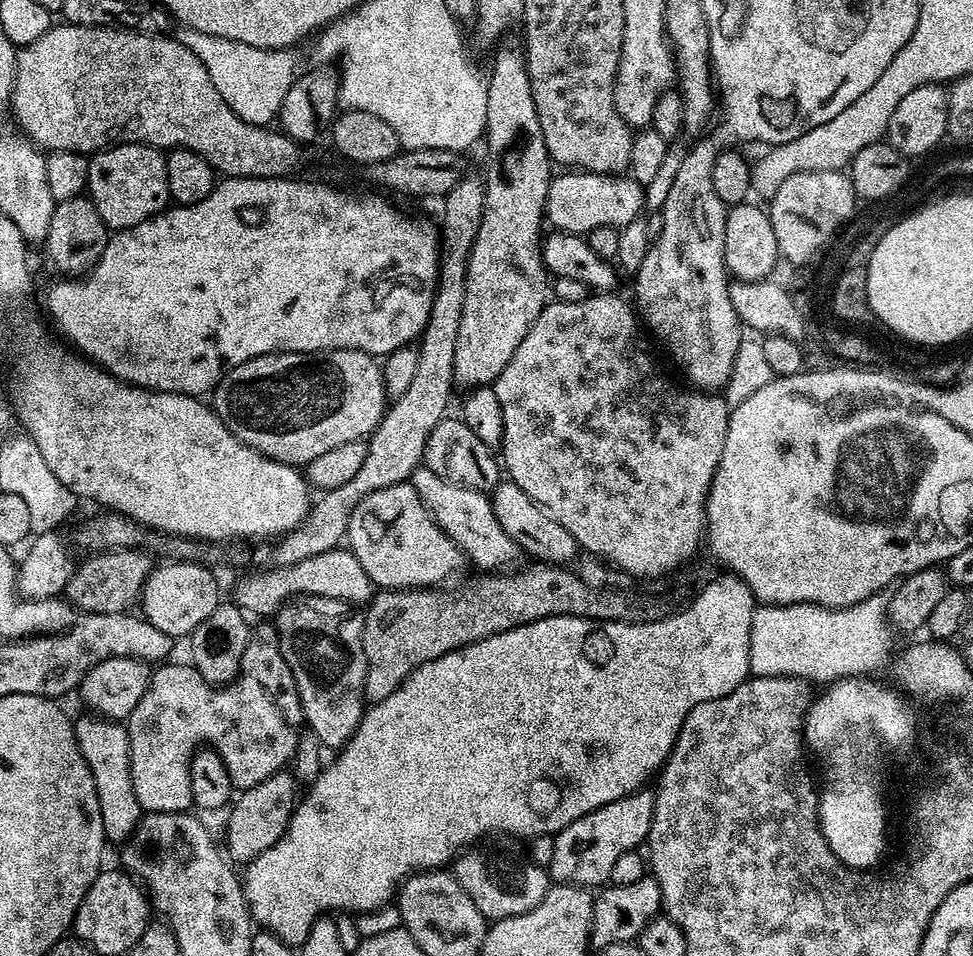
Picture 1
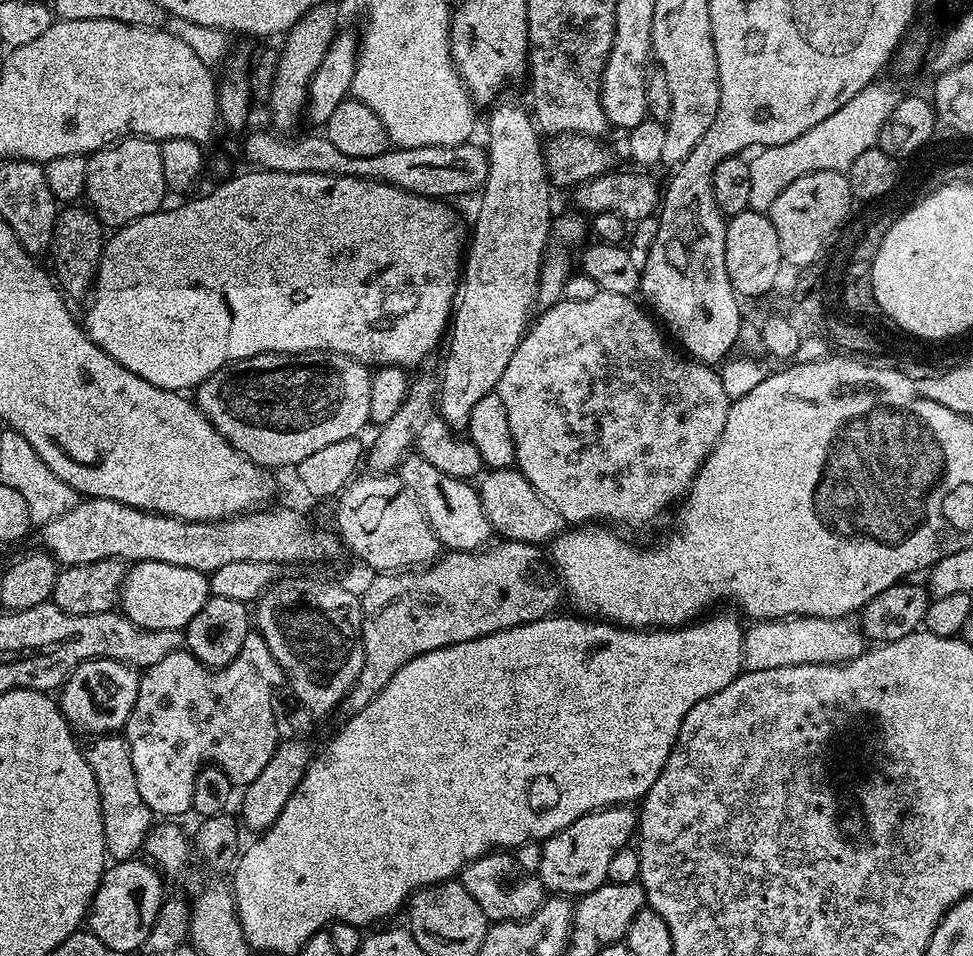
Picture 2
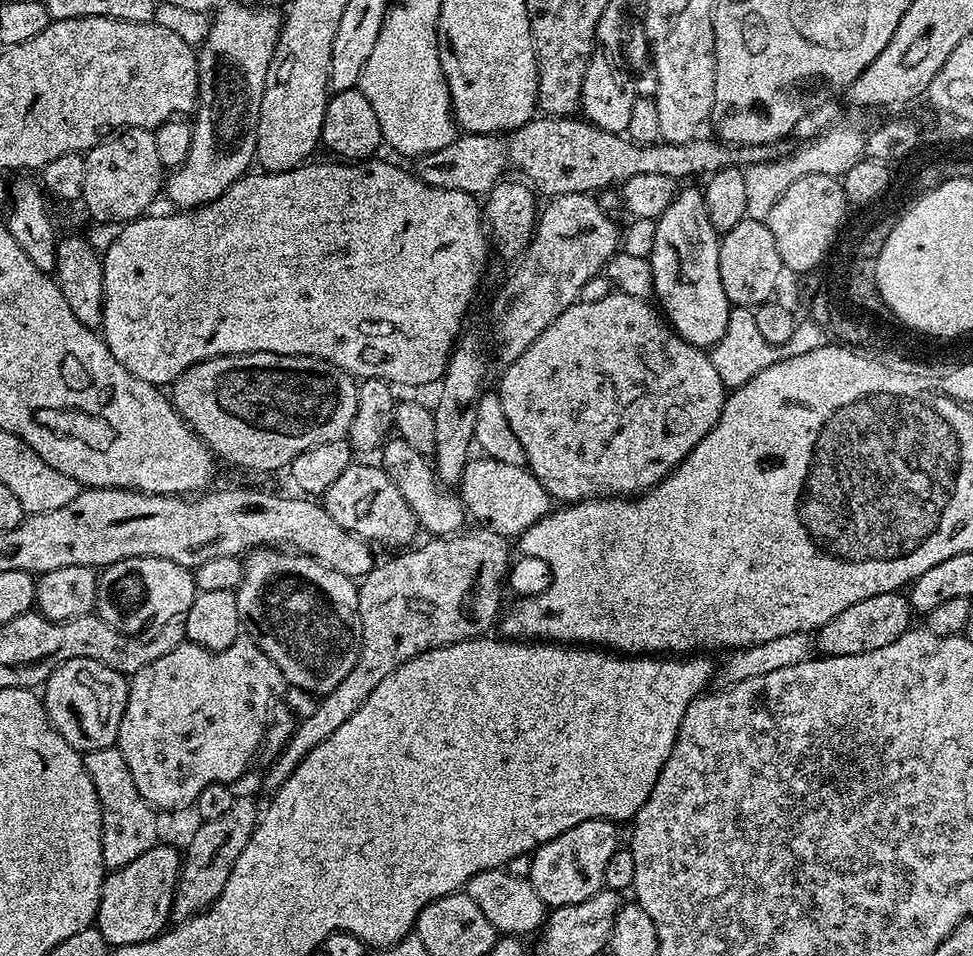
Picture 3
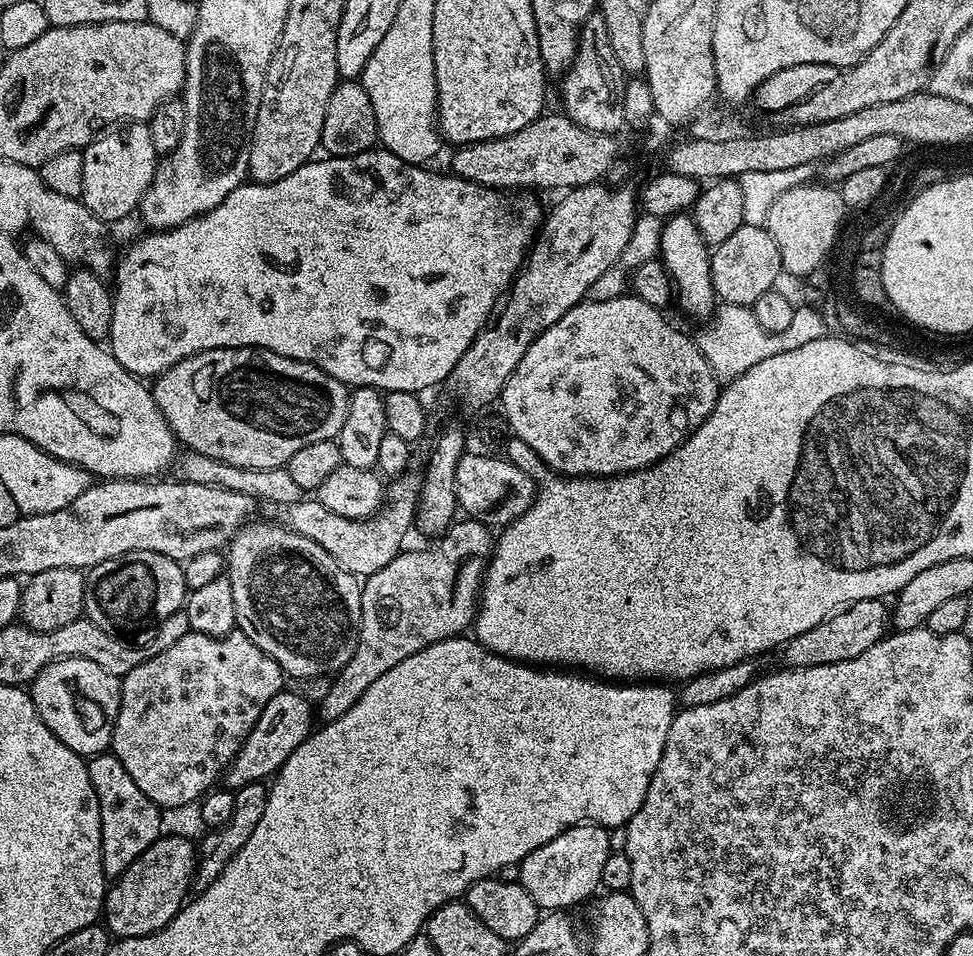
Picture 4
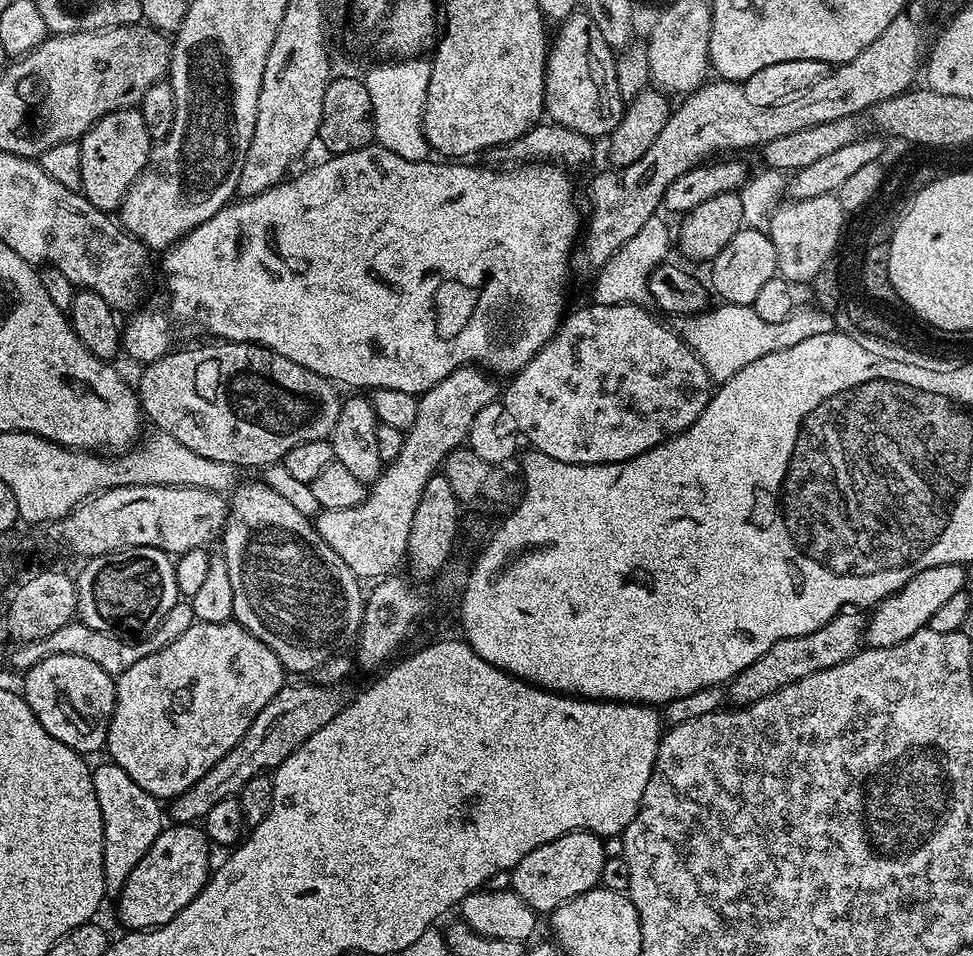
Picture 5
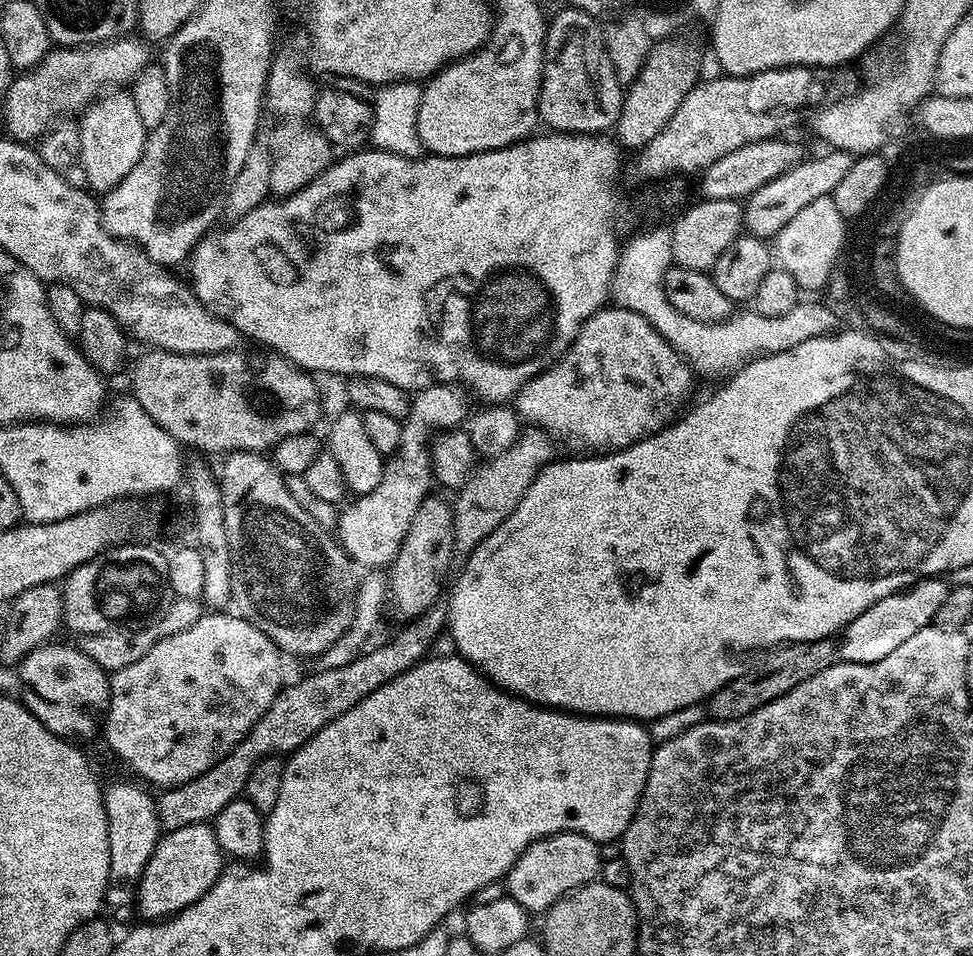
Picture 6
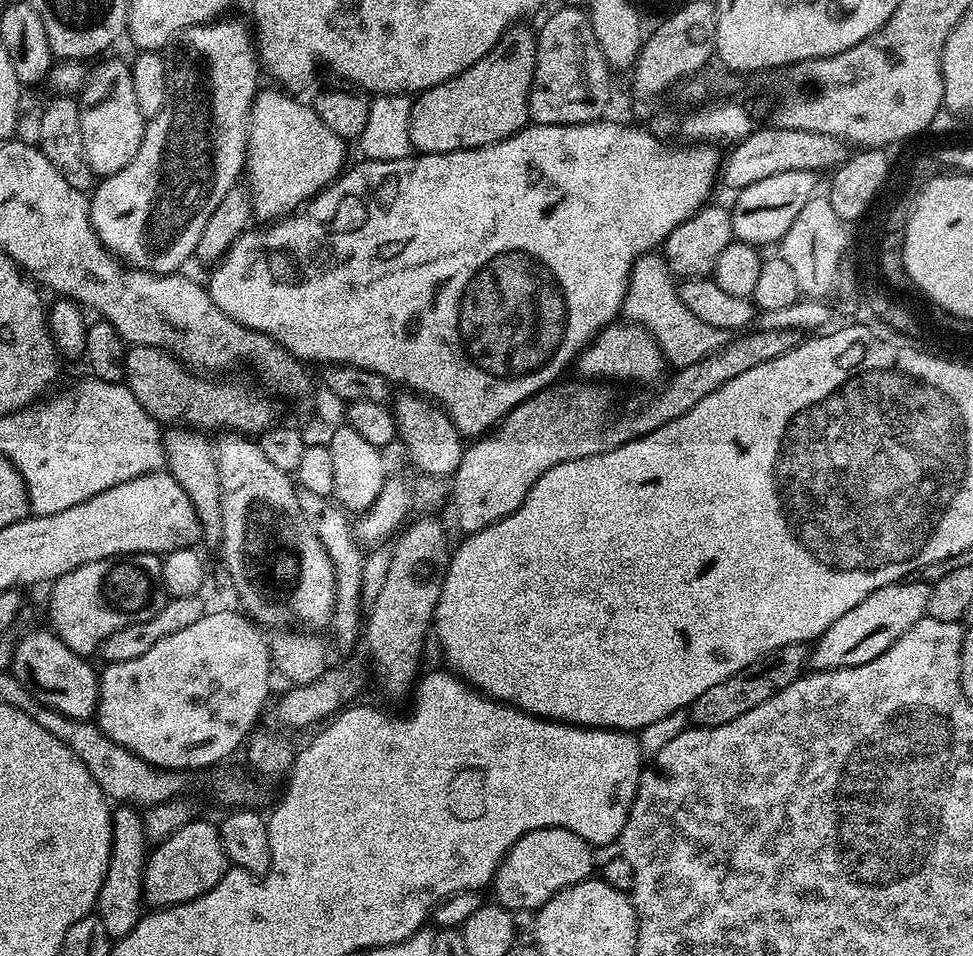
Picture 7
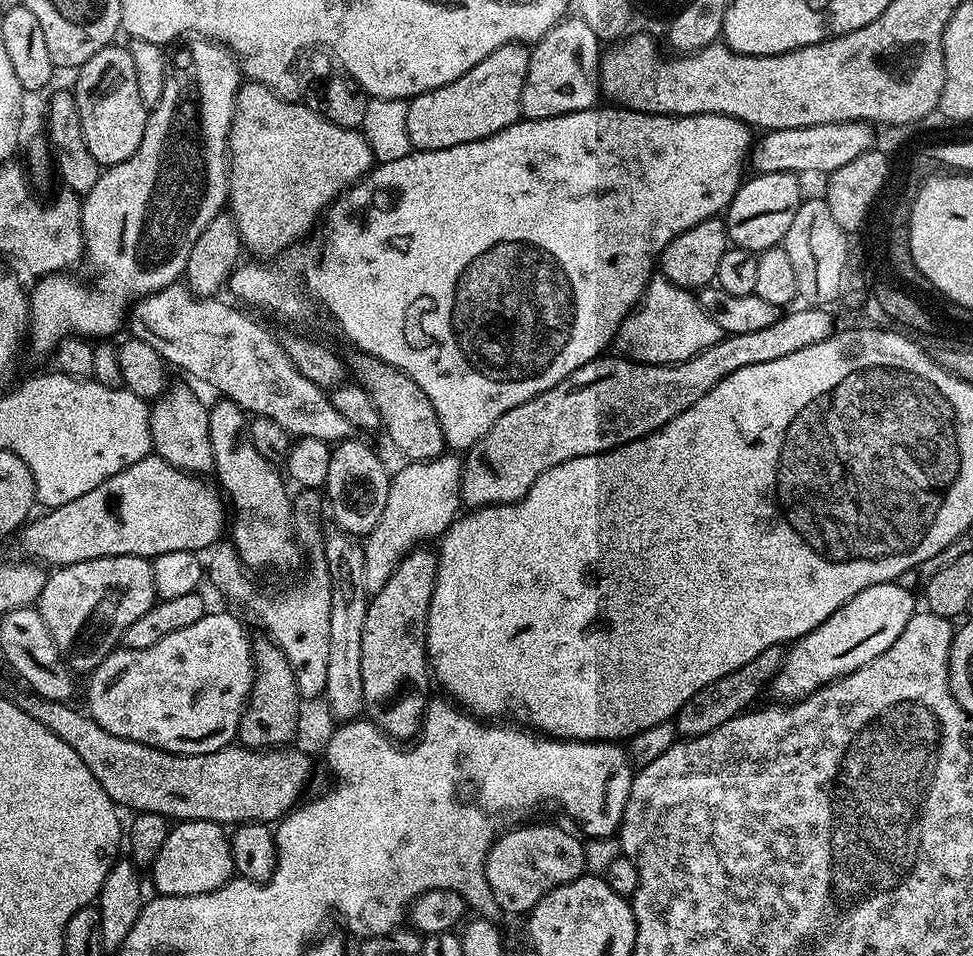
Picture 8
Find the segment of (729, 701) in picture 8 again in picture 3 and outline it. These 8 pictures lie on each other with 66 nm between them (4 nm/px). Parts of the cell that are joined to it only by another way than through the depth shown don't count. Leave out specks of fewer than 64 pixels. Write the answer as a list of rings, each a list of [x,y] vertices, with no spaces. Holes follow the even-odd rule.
[[[903,591],[874,594],[874,598],[862,598],[862,602],[846,606],[842,614],[830,618],[830,622],[816,629],[814,639],[817,653],[826,656],[849,656],[890,646],[890,642],[894,642],[902,633],[913,627],[912,616],[914,617],[912,601]]]

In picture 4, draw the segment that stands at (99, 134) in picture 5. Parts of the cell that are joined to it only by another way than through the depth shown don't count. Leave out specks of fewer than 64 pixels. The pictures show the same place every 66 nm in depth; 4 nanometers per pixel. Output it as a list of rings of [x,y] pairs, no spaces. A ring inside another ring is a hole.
[[[124,122],[100,133],[96,139],[91,140],[82,150],[82,194],[80,199],[90,210],[90,214],[99,220],[113,222],[124,220],[131,212],[139,209],[140,202],[148,189],[152,187],[152,179],[156,173],[158,157],[154,150],[154,142],[150,142],[150,130],[144,122]]]

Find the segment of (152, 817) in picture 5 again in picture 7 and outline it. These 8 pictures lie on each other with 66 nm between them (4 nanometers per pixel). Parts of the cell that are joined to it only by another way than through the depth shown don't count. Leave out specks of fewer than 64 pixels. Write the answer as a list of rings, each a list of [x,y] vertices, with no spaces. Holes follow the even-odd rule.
[[[116,806],[112,808],[112,849],[106,878],[96,899],[95,915],[99,916],[106,934],[119,938],[130,934],[138,926],[144,899],[144,861],[148,859],[149,841],[144,839],[144,818],[135,807]]]

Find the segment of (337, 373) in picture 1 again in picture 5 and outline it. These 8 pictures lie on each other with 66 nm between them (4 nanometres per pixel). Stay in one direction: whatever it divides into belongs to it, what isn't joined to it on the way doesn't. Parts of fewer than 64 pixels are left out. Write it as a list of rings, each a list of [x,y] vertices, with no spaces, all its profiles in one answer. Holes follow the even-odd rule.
[[[208,343],[212,344],[184,348],[181,352],[170,350],[154,363],[143,365],[138,387],[140,411],[157,424],[159,431],[178,438],[182,446],[194,450],[194,454],[202,454],[202,458],[214,458],[214,462],[226,462],[238,470],[263,470],[269,464],[279,464],[294,446],[331,435],[342,401],[333,381],[314,374],[314,370],[306,370],[306,366],[298,366],[298,362],[290,362],[290,358],[282,358],[282,354],[261,344]]]

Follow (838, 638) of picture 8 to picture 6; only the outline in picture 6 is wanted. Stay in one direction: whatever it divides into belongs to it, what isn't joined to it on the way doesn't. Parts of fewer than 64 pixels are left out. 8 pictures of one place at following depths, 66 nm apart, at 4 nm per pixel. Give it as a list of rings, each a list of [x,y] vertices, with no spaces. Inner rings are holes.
[[[940,578],[917,579],[911,586],[890,594],[862,610],[862,614],[848,621],[842,629],[842,635],[838,640],[839,659],[850,664],[876,662],[878,658],[886,658],[886,654],[898,650],[898,646],[902,646],[906,638],[918,634],[918,630],[935,621],[938,606],[942,606],[949,589],[949,585],[943,584],[942,581]]]

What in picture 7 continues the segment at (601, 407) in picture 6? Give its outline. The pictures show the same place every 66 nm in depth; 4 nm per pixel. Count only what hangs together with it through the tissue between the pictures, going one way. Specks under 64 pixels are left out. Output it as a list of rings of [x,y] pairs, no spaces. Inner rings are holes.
[[[613,322],[607,324],[607,326],[584,347],[584,351],[576,357],[574,368],[577,368],[577,370],[584,375],[581,377],[591,378],[596,382],[637,380],[640,386],[648,386],[653,382],[659,381],[661,377],[665,375],[664,368],[666,369],[666,361],[662,350],[658,346],[658,342],[649,334],[648,329],[645,328],[644,325],[631,322],[620,323],[621,322]]]

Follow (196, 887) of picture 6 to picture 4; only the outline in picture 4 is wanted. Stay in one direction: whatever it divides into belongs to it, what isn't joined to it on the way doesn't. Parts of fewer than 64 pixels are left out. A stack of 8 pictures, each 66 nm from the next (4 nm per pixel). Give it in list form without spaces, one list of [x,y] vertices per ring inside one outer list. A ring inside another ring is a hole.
[[[161,835],[139,858],[128,867],[123,874],[111,881],[104,898],[104,911],[102,923],[113,937],[123,938],[125,936],[145,936],[151,932],[162,930],[180,912],[186,903],[184,895],[194,884],[196,875],[196,862],[198,859],[198,848],[195,843],[191,844],[184,836]]]

